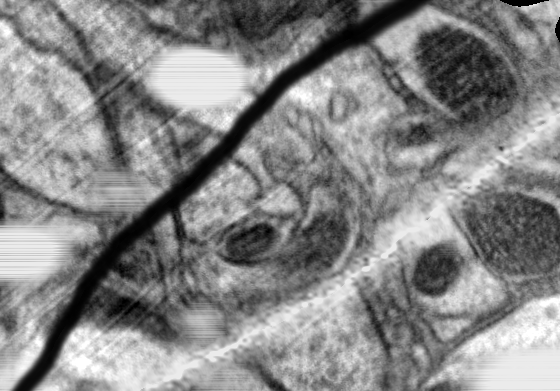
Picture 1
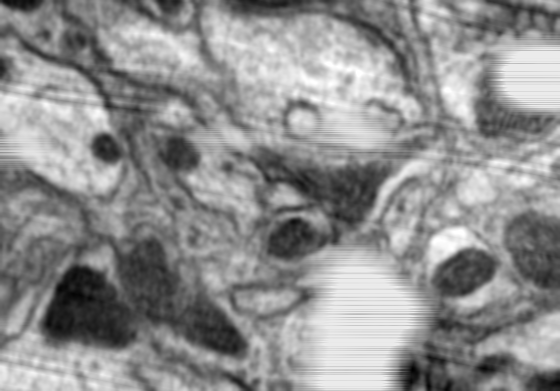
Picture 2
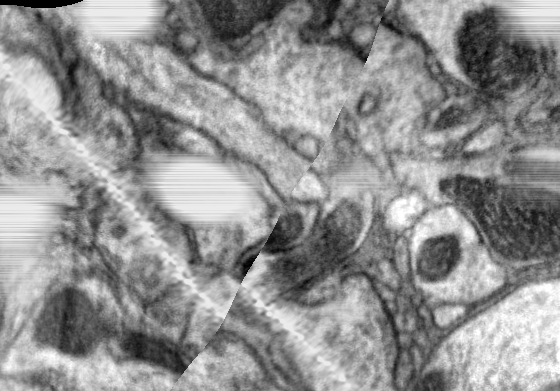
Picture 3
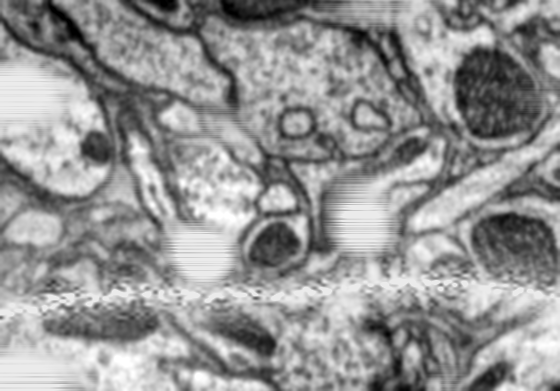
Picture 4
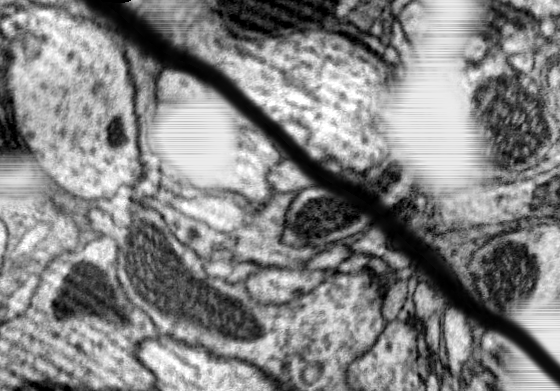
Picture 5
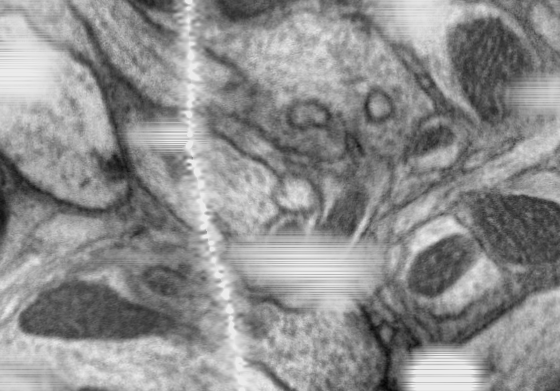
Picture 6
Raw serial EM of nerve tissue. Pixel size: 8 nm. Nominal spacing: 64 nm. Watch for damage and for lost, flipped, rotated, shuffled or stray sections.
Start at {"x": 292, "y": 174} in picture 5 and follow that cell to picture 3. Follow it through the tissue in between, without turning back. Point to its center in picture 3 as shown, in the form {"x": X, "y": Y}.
{"x": 311, "y": 188}

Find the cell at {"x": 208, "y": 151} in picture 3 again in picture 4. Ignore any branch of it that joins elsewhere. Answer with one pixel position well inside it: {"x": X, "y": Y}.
{"x": 178, "y": 115}

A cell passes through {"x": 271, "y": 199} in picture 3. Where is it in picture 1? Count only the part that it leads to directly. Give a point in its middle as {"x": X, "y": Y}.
{"x": 249, "y": 154}

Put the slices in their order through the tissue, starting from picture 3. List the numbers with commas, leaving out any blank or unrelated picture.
3, 1, 6, 4, 2, 5

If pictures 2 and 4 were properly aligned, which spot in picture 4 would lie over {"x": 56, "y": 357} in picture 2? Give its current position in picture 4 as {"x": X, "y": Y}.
{"x": 59, "y": 345}

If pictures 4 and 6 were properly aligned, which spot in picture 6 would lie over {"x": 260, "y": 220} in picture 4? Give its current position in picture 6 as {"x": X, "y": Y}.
{"x": 277, "y": 215}

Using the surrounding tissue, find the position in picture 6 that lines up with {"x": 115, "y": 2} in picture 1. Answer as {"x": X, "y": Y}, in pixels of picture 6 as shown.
{"x": 119, "y": 0}

